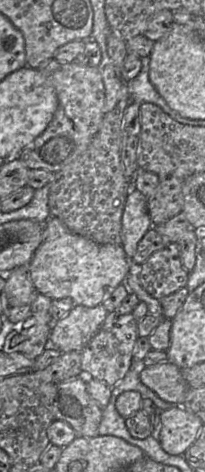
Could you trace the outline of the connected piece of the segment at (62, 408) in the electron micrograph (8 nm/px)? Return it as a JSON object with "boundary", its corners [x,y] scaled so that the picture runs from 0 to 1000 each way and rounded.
{"boundary":[[[376,797],[293,811],[195,820],[205,854],[263,888],[341,898],[371,926],[463,926],[498,888],[502,864],[424,828],[424,799]]]}

